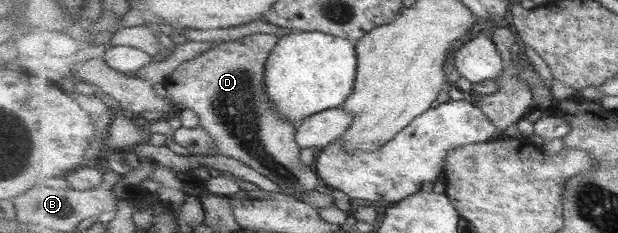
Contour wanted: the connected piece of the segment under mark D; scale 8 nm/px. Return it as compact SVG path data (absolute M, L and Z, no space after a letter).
M254 33L231 42L221 42L196 58L183 62L162 82L166 86L168 99L174 105L196 112L200 117L200 125L206 131L206 136L212 138L219 146L220 154L243 161L279 185L284 194L299 199L297 193L314 191L323 182L314 167L300 161L301 145L296 139L297 127L285 117L281 117L280 113L273 111L273 105L269 103L269 97L265 94L266 63L280 40L278 35Z

